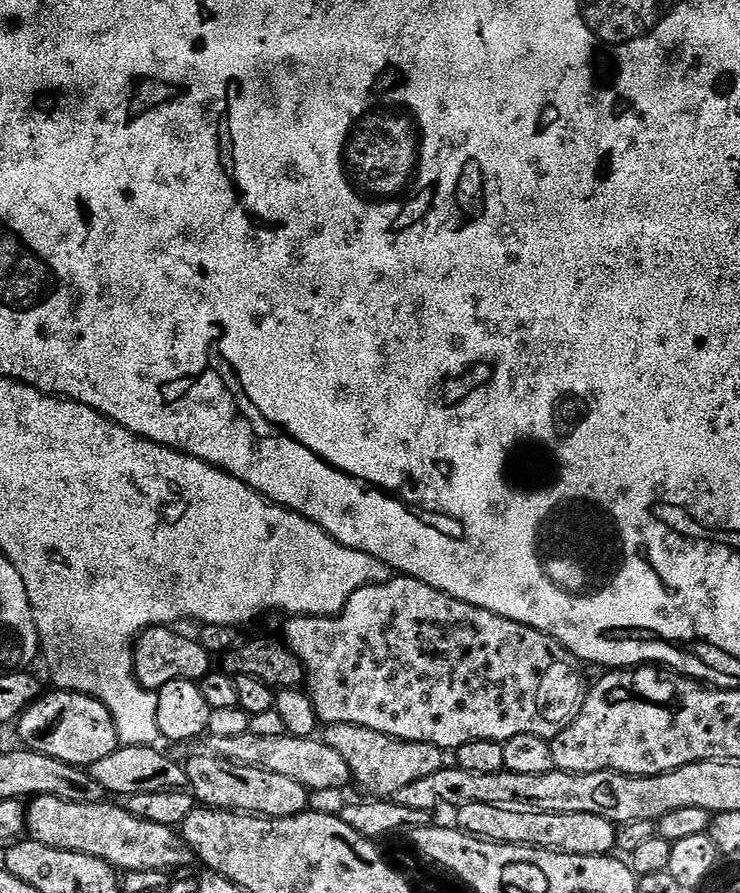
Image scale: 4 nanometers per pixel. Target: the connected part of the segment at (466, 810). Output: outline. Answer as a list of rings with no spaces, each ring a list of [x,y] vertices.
[[[474,802],[455,809],[454,816],[461,832],[477,836],[479,840],[490,840],[493,844],[526,844],[551,852],[579,856],[611,856],[616,852],[617,825],[598,814],[531,812]]]

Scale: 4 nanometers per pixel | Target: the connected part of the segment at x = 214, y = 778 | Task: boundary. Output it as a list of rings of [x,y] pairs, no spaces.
[[[203,755],[192,756],[186,760],[188,788],[201,805],[223,808],[225,812],[255,814],[274,820],[290,818],[309,811],[310,792],[302,786],[302,782],[294,782],[294,778],[286,778],[283,774],[274,774],[270,770],[235,764],[223,760],[220,756]]]

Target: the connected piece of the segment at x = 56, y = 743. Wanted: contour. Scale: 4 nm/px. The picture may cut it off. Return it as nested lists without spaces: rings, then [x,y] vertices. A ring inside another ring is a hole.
[[[45,691],[20,715],[19,743],[23,747],[77,766],[90,766],[121,747],[114,718],[102,702],[80,692],[51,691]]]

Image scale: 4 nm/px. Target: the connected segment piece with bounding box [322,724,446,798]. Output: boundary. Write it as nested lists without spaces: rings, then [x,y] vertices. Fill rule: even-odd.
[[[329,724],[323,729],[322,739],[330,750],[342,754],[346,766],[350,766],[352,771],[352,784],[360,787],[365,797],[368,798],[392,798],[395,797],[402,786],[410,786],[410,782],[419,782],[421,778],[426,778],[434,774],[442,767],[445,767],[445,749],[434,746],[433,744],[423,744],[422,742],[410,742],[409,740],[396,740],[386,734],[378,734],[374,730],[359,728],[353,724]]]

